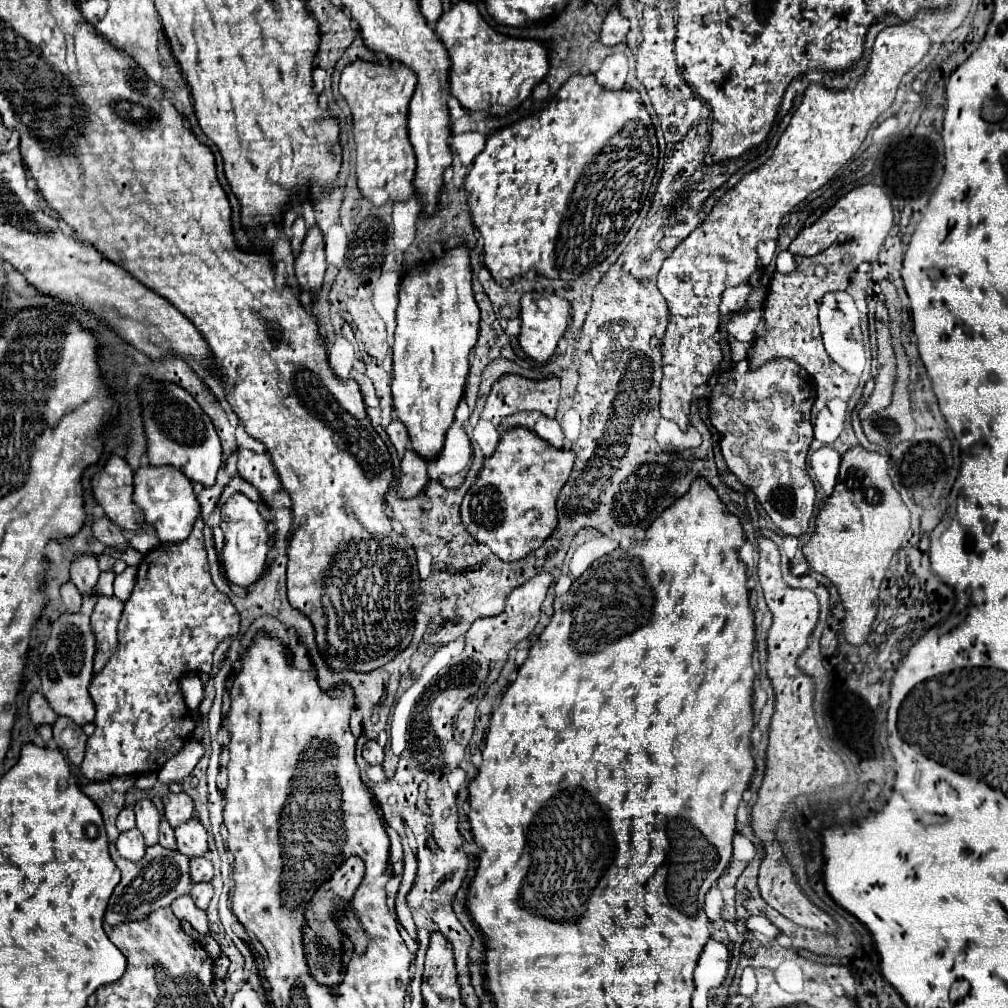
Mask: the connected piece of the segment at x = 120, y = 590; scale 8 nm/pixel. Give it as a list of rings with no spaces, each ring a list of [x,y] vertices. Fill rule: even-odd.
[[[127,566],[125,572],[115,578],[115,598],[123,600],[123,602],[125,602],[125,598],[129,598],[131,590],[133,590],[133,578],[135,578],[135,572],[137,572],[135,568],[137,566]]]

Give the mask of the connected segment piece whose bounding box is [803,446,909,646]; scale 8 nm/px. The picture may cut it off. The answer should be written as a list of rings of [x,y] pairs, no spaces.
[[[863,446],[847,450],[841,456],[837,486],[819,510],[815,524],[815,534],[803,546],[803,554],[815,572],[837,586],[845,606],[845,640],[861,646],[873,630],[879,608],[879,586],[909,530],[909,510],[893,488],[887,458],[879,452],[867,452]]]

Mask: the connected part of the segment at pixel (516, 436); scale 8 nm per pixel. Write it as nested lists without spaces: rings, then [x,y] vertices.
[[[525,428],[507,430],[501,436],[497,450],[485,460],[479,480],[467,490],[461,502],[461,522],[467,534],[471,534],[479,544],[487,546],[495,556],[499,556],[505,562],[523,560],[525,556],[529,556],[557,528],[557,496],[571,474],[573,460],[575,454],[571,450],[553,448],[549,446],[549,442],[545,442],[531,430]]]

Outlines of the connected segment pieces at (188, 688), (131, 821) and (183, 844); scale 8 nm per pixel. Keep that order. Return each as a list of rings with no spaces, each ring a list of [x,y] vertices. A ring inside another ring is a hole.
[[[185,674],[179,680],[179,686],[181,686],[183,698],[185,698],[185,704],[189,706],[189,710],[195,710],[203,700],[203,682],[199,680],[197,674]]]
[[[131,808],[121,810],[121,814],[117,816],[117,828],[119,828],[119,832],[135,828],[135,812]]]
[[[191,818],[175,828],[177,850],[185,856],[203,856],[207,852],[207,830],[199,818]]]

